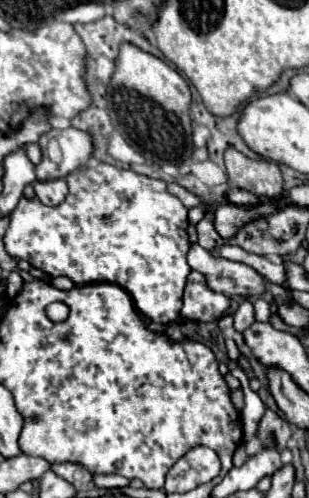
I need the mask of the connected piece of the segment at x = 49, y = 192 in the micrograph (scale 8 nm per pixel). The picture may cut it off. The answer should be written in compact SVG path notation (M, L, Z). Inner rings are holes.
M56 179L56 181L46 181L46 183L40 183L36 181L34 183L34 191L36 191L36 197L48 205L48 207L54 207L58 203L62 203L66 199L66 193L68 193L68 185L64 179Z

